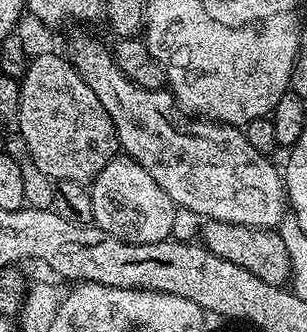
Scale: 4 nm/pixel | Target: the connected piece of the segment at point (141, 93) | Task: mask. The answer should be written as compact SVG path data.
M86 32L72 37L64 52L80 78L88 82L88 90L100 98L100 106L108 110L108 118L112 118L112 126L118 135L119 149L130 159L140 162L140 166L144 166L144 170L156 178L160 190L164 190L164 194L168 194L168 198L172 198L177 207L192 210L207 221L232 222L249 228L274 230L287 219L288 201L283 173L279 165L277 168L270 161L271 157L267 153L256 150L252 142L248 142L241 127L191 118L174 101L173 92L162 88L141 88L121 72L114 60L113 51Z

